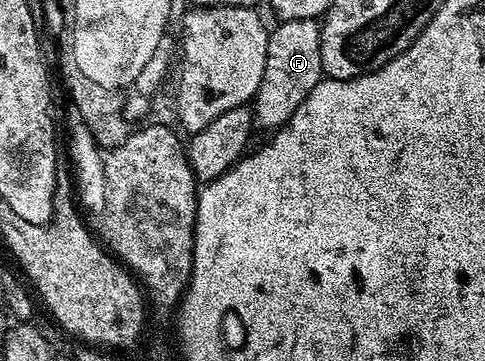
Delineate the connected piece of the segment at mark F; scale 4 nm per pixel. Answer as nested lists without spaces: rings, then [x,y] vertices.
[[[289,19],[279,21],[276,26],[267,34],[265,75],[253,98],[254,124],[268,131],[286,125],[309,91],[313,91],[316,83],[325,77],[321,63],[320,22],[316,19]]]

